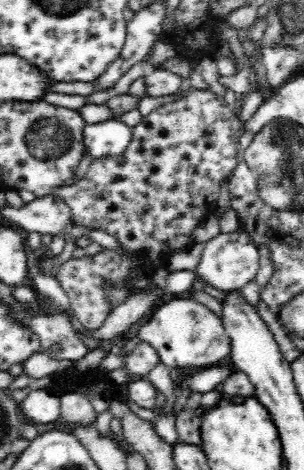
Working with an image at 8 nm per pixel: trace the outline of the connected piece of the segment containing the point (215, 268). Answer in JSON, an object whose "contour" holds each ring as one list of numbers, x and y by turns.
{"contour":[[239,228,228,234,220,233,204,243,199,264,194,268,196,278,206,280,217,290,240,290,254,280,259,268,259,248,253,239]]}

